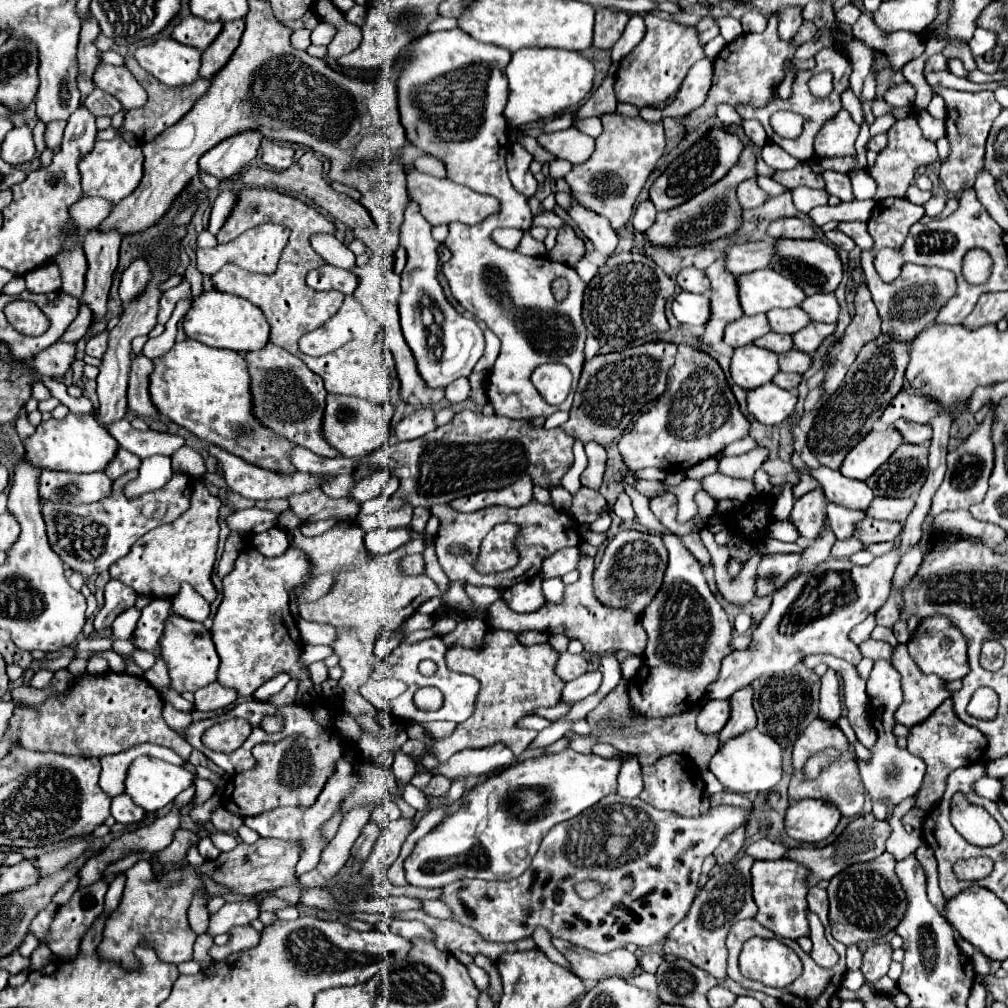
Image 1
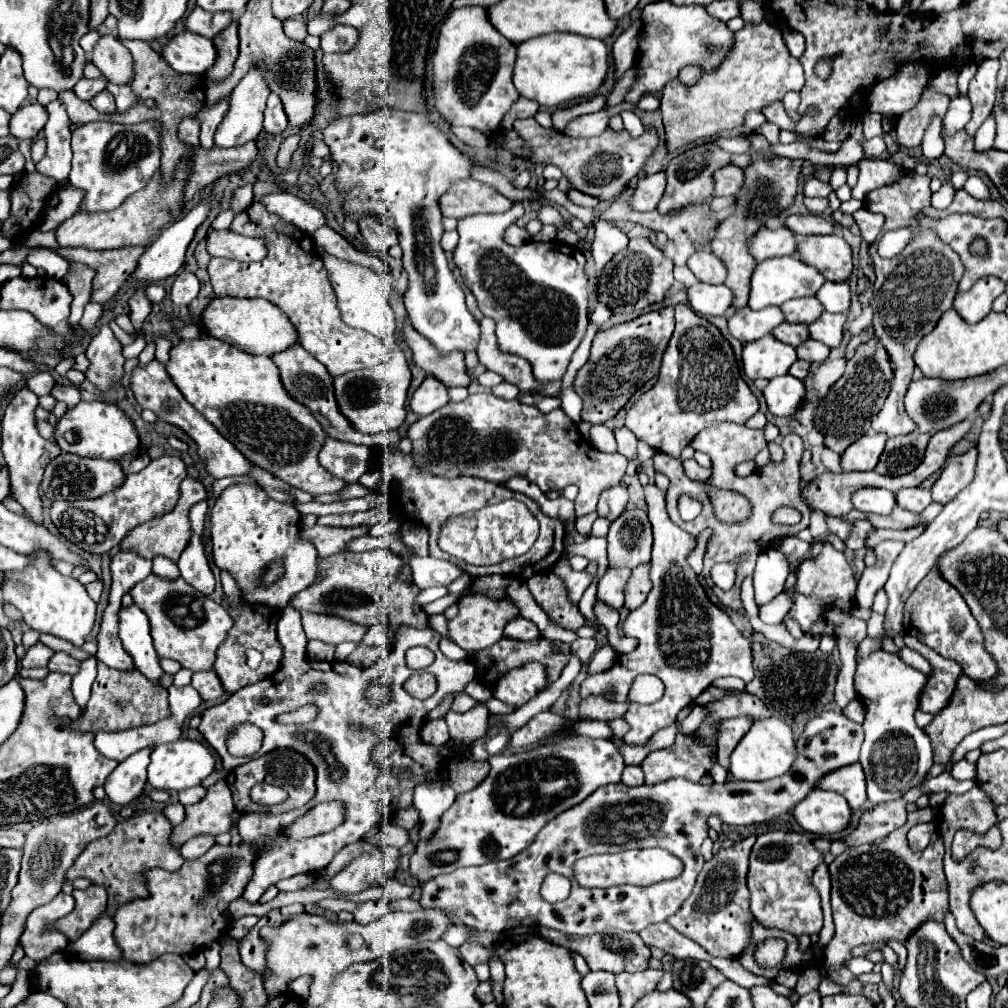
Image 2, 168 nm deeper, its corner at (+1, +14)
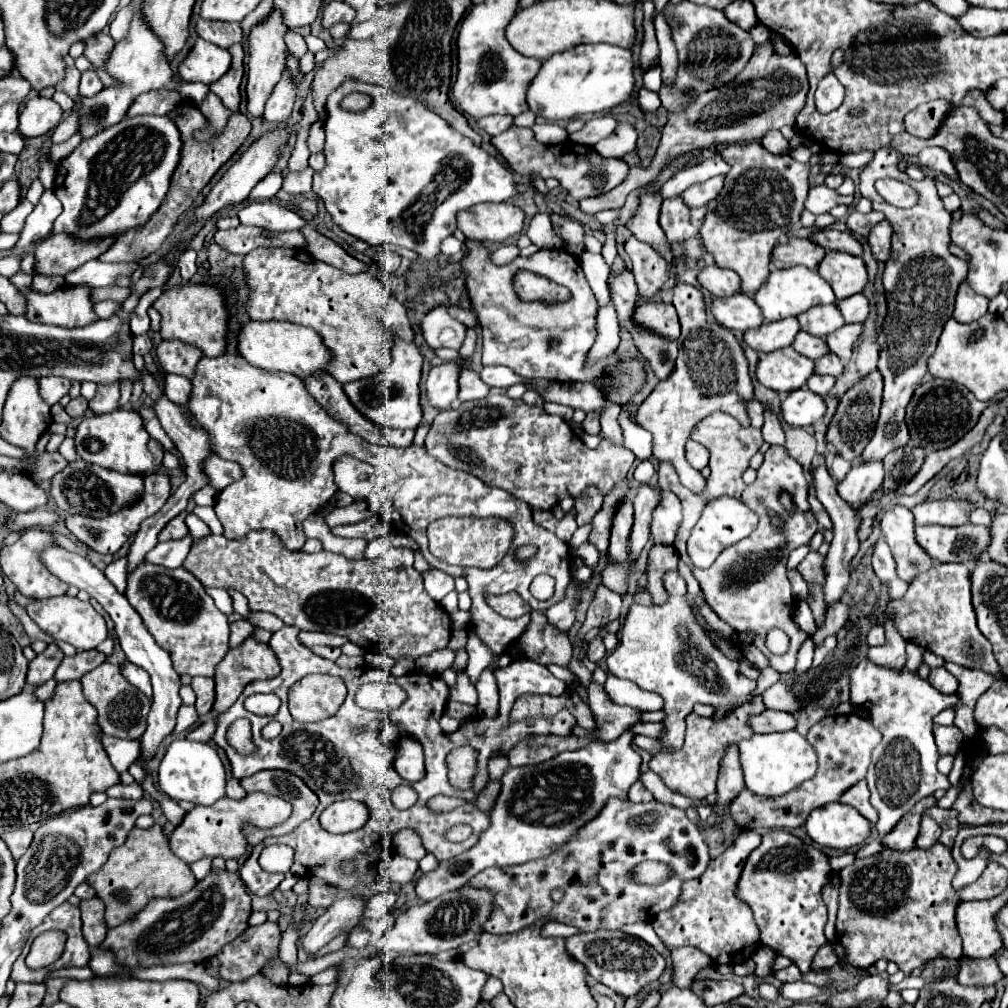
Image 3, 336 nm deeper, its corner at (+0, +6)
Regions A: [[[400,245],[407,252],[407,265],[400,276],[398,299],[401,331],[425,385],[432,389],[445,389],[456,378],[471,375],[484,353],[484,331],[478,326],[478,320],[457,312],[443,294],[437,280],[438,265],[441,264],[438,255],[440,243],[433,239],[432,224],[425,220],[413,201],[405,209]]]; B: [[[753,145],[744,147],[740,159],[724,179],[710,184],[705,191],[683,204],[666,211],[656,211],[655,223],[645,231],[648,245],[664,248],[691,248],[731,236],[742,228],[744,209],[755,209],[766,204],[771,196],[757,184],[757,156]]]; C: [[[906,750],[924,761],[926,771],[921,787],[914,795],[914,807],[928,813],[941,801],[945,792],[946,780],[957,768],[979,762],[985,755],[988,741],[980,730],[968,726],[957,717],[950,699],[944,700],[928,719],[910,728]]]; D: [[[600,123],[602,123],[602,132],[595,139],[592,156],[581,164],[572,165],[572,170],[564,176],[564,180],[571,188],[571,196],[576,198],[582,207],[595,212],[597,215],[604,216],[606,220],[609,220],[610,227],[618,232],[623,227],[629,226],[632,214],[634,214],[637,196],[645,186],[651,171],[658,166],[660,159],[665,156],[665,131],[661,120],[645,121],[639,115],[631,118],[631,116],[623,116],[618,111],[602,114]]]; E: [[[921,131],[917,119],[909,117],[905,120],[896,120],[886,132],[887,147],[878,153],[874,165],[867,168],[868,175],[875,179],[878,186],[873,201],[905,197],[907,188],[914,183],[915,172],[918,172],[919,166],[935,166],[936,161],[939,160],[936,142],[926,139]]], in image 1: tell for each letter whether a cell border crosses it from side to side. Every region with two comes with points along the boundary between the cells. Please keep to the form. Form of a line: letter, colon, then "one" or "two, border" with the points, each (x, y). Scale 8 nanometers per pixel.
A: one
B: two, border (756, 175), (754, 174), (744, 179), (736, 187), (737, 201), (743, 209)
C: one
D: one
E: one

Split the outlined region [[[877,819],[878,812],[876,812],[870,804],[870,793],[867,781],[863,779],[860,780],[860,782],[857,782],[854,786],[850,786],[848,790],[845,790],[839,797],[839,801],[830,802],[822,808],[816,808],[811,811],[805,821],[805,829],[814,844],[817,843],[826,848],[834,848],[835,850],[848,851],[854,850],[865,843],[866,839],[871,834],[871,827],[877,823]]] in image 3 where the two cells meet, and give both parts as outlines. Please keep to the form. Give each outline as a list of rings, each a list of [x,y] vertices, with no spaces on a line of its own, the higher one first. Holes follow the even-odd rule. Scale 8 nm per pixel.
[[[865,779],[860,780],[854,786],[850,786],[839,797],[839,802],[848,806],[853,806],[861,816],[865,817],[872,825],[877,823],[878,812],[870,804],[870,793]]]
[[[830,802],[811,811],[805,821],[805,829],[811,840],[826,848],[854,850],[871,834],[872,824],[853,806]]]

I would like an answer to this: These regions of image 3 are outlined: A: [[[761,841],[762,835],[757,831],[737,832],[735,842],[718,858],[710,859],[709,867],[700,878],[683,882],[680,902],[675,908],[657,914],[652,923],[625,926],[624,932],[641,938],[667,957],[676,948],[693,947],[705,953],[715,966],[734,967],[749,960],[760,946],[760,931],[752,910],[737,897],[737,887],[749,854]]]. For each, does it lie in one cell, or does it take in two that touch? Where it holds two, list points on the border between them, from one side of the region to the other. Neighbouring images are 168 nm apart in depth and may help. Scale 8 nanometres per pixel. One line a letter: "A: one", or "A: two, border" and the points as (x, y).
A: two, border (652, 923), (653, 931), (670, 952)

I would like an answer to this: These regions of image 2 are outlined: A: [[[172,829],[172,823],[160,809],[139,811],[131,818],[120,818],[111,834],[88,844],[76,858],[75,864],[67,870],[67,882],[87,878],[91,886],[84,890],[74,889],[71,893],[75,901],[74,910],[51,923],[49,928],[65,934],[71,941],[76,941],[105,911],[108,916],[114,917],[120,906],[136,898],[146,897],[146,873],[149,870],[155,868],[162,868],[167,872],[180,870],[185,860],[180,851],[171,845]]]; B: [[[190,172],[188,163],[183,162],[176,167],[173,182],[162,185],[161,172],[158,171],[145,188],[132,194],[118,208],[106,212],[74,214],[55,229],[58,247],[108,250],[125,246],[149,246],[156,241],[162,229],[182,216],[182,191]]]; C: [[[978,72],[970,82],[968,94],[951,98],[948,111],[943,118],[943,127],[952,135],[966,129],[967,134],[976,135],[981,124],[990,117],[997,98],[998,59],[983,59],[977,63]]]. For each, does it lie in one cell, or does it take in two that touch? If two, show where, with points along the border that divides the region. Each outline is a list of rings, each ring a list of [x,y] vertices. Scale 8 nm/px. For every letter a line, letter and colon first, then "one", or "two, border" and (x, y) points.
A: two, border (91, 884), (96, 883), (105, 890), (107, 910)
B: one
C: two, border (967, 95), (971, 103), (971, 115), (964, 126), (965, 128)

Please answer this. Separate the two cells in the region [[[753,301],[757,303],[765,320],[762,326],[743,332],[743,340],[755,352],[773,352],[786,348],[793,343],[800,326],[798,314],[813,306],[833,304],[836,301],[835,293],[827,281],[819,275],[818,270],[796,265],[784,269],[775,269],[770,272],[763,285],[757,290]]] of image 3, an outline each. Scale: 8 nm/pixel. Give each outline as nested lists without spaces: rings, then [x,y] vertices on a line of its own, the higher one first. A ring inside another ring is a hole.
[[[796,265],[770,272],[763,285],[757,290],[753,301],[761,309],[762,317],[767,322],[781,321],[783,318],[797,317],[801,312],[813,306],[833,304],[835,293],[818,270]]]
[[[789,317],[781,321],[765,321],[762,326],[743,332],[743,340],[761,354],[790,346],[799,331],[797,317]]]

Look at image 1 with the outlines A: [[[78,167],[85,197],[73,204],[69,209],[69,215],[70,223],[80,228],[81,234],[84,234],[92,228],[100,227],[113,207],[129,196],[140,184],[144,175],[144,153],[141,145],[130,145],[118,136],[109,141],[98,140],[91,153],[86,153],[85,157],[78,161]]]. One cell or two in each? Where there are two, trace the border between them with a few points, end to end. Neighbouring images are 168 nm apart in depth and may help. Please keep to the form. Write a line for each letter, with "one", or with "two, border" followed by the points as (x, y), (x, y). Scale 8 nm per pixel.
A: two, border (85, 197), (92, 195), (105, 198), (114, 205)

